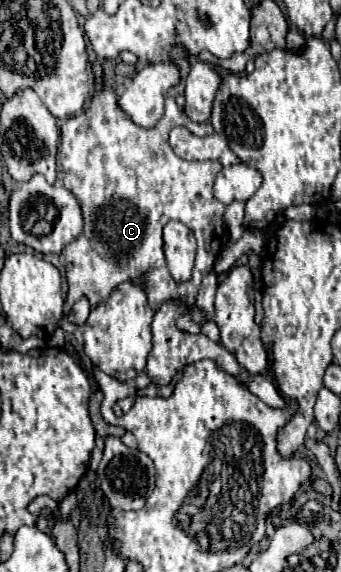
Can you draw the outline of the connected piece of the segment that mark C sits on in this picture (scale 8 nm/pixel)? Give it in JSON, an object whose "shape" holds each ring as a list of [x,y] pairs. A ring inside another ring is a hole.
{"shape":[[[104,84],[92,98],[88,110],[72,116],[70,120],[64,122],[62,126],[62,136],[60,136],[60,166],[62,166],[62,182],[64,188],[70,190],[84,212],[84,232],[80,240],[74,240],[64,248],[66,256],[66,280],[68,280],[68,298],[66,298],[63,312],[67,314],[67,308],[72,308],[76,298],[90,298],[92,308],[98,302],[104,302],[110,292],[124,280],[134,280],[136,276],[144,274],[146,276],[146,294],[148,302],[154,310],[158,310],[162,304],[170,300],[180,300],[186,308],[194,306],[196,294],[200,288],[202,278],[212,270],[218,252],[222,246],[228,242],[228,232],[224,226],[224,212],[226,206],[214,198],[214,182],[216,176],[222,170],[220,162],[186,162],[180,160],[170,144],[168,144],[168,132],[174,126],[184,126],[194,134],[210,136],[214,134],[214,128],[210,122],[196,124],[194,120],[188,120],[186,114],[182,114],[176,106],[176,96],[168,94],[166,104],[164,104],[164,114],[152,128],[140,128],[134,124],[124,110],[118,104],[118,92],[114,86]],[[170,220],[180,220],[186,224],[198,242],[198,252],[196,252],[196,266],[192,272],[192,278],[180,286],[174,286],[174,280],[168,272],[164,250],[162,250],[162,228]]]}

